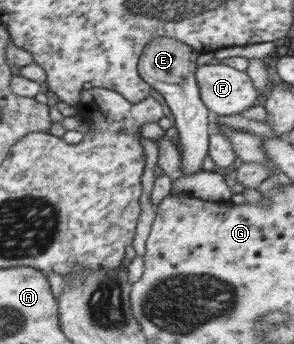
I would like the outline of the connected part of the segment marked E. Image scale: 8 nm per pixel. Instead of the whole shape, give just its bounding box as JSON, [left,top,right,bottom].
[138,37,213,176]

